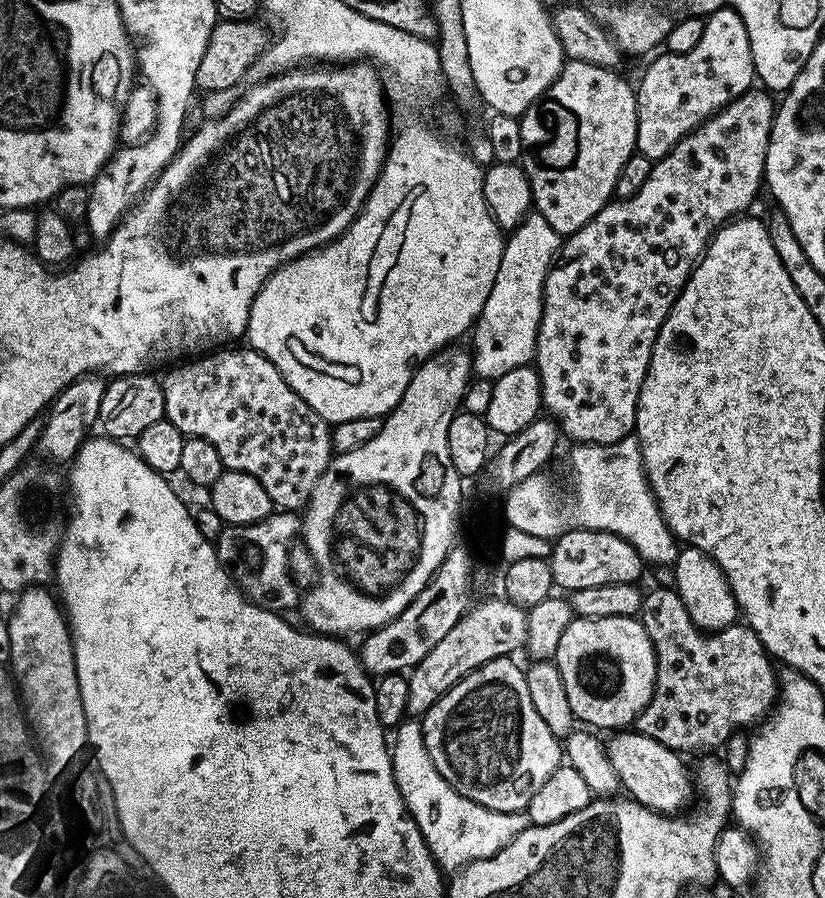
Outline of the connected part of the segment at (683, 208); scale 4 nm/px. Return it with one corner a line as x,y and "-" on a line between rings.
756,91
743,92
736,100
732,100
725,108
721,108
710,119
698,125
689,136
683,136
662,159
653,163
650,178
646,178
646,182
642,182
642,190
638,190
638,194
634,194
629,200
613,199
605,204
602,210
598,210
598,214
594,214
594,218
590,218
590,222
586,222
586,226
582,226
563,241
559,254
560,261
553,263
544,283
544,309
536,339
534,367
540,373
540,394
547,415
558,421
561,433
567,439
569,436
572,442
613,444
622,438
633,435
640,391
648,373
654,342
658,338
662,322
666,322
678,294
686,286
694,265
703,256
705,248
716,235
716,231
728,221
735,220
741,214
747,213
744,211
755,202
760,188
762,192
762,185
765,183
766,150
770,142
772,123
776,117
778,104
767,91

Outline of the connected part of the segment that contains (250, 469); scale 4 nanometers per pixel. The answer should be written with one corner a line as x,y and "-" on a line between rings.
240,346
221,347
165,371
162,376
165,417
178,426
185,438
206,438
206,442
218,450
227,471
258,478
277,509
303,509
332,463
332,428
288,385
286,378
282,378
262,353
247,346
236,347

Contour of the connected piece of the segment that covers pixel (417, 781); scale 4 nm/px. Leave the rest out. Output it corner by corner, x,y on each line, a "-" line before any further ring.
408,718
395,729
390,744
392,773
408,812
414,818
430,854
445,873
455,874
470,862
498,854
515,836
530,826
527,811
490,810
454,790
430,758
424,741
424,726
419,719

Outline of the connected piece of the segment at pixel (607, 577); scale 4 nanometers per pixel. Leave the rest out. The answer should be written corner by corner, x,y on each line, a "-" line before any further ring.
572,528
557,536
551,548
552,583
557,589
568,588
569,593
586,590
586,586
606,586
614,582
634,584
646,569
646,561
635,546
613,532

